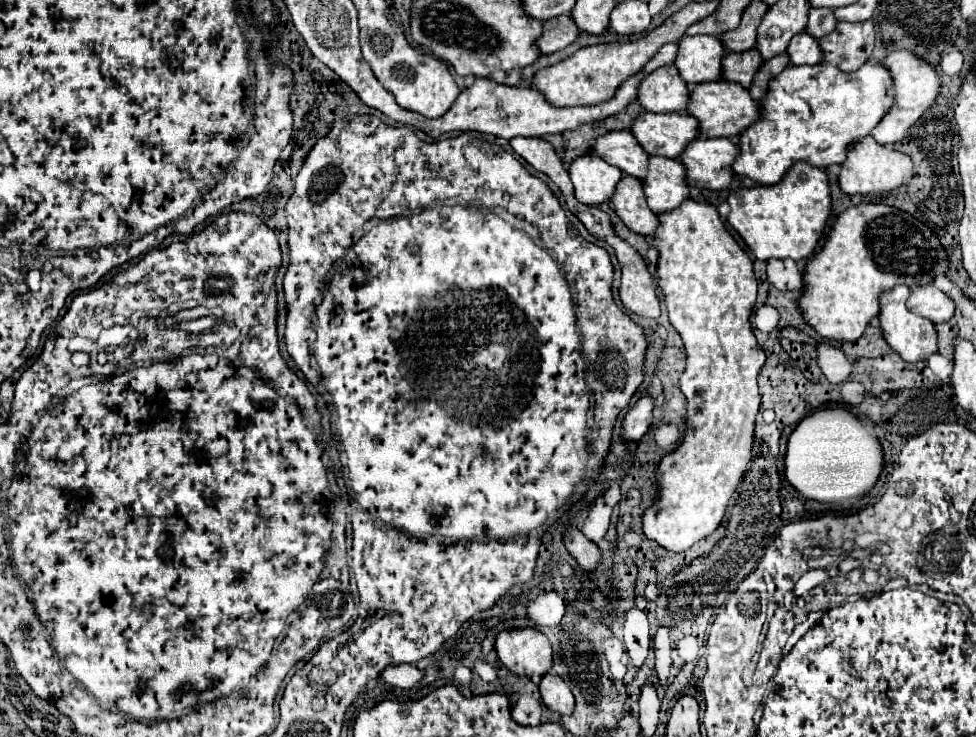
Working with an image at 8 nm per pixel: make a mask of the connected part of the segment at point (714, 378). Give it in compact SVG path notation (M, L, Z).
M688 200L688 202L684 202L684 206L680 206L680 210L672 210L672 214L660 214L658 218L660 218L660 226L654 232L650 246L654 246L658 250L658 254L660 254L658 256L658 286L664 292L664 300L666 300L666 308L668 308L668 314L670 314L670 322L676 328L676 332L682 336L682 342L684 342L684 348L686 348L686 370L684 370L684 374L680 378L680 388L682 388L682 392L684 392L684 396L688 400L690 416L686 418L686 430L684 430L682 444L674 452L666 454L662 458L660 466L658 466L656 480L660 484L660 496L658 496L658 502L644 512L644 534L650 540L656 540L666 550L682 552L682 550L688 550L698 540L702 540L708 534L712 534L720 526L720 522L724 518L724 512L726 512L726 506L728 506L732 494L736 492L736 486L742 480L742 474L752 466L754 426L756 426L756 416L758 416L760 402L762 402L760 392L758 392L758 374L760 374L760 370L762 370L762 366L766 362L766 352L756 342L756 336L754 336L752 326L750 326L750 316L752 316L754 302L756 302L756 276L754 276L754 270L752 270L752 260L738 246L738 242L730 236L730 232L726 230L724 222L720 220L716 208L710 206L710 204L698 204L696 200Z

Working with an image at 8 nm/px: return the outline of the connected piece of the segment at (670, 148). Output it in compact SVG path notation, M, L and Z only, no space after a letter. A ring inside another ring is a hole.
M644 112L632 134L650 156L680 158L690 142L698 138L698 122L690 114L652 114Z

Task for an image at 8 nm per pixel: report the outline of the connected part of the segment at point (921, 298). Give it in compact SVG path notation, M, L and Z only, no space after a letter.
M932 284L932 286L918 286L912 290L908 298L908 310L928 318L934 324L942 324L952 318L956 306L952 298L948 298Z

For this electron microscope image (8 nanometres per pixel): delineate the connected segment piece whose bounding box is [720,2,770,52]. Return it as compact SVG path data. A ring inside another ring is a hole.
M752 2L748 6L748 10L744 10L742 22L738 26L738 30L732 32L724 32L720 36L720 40L724 42L724 46L730 52L748 52L752 48L756 48L756 36L758 36L758 26L764 20L766 12L768 12L768 4L764 2Z

